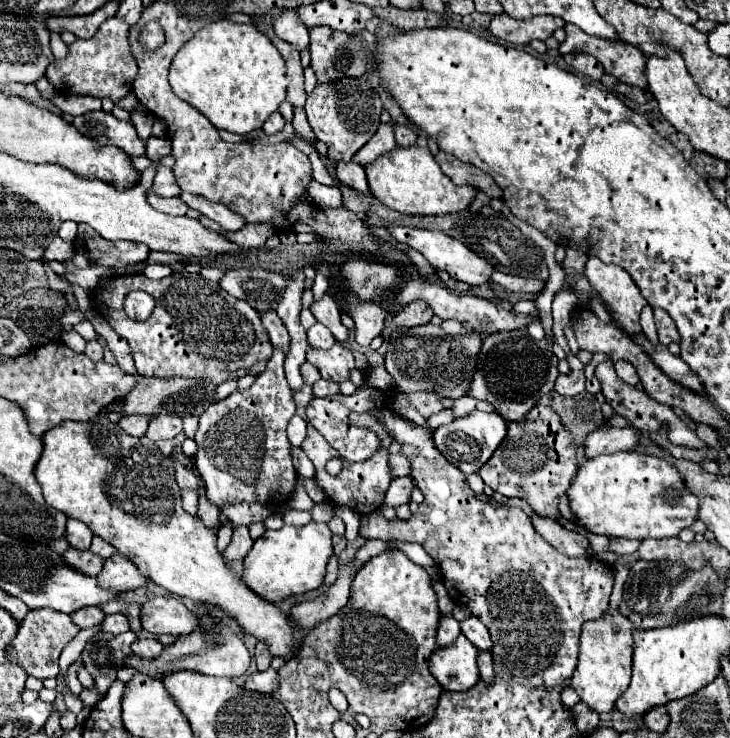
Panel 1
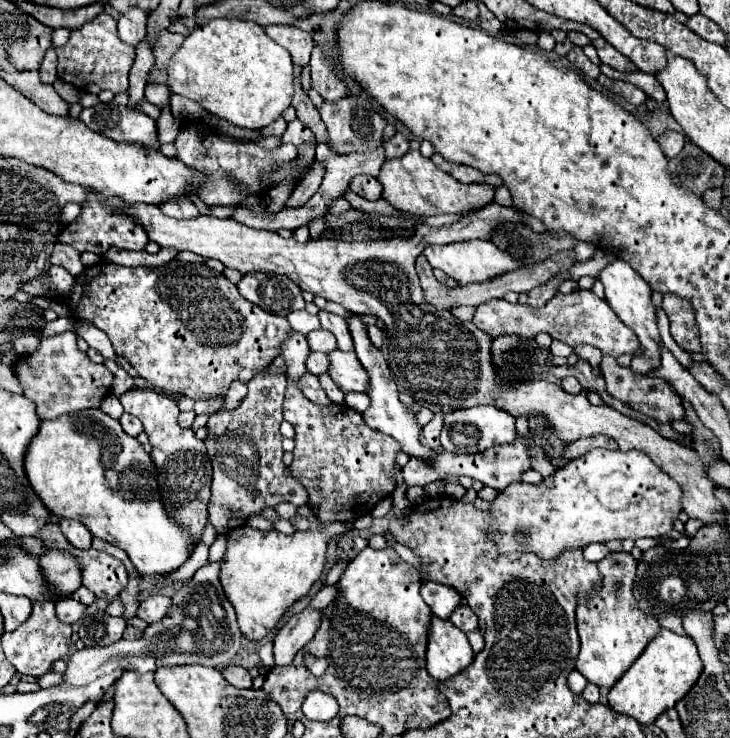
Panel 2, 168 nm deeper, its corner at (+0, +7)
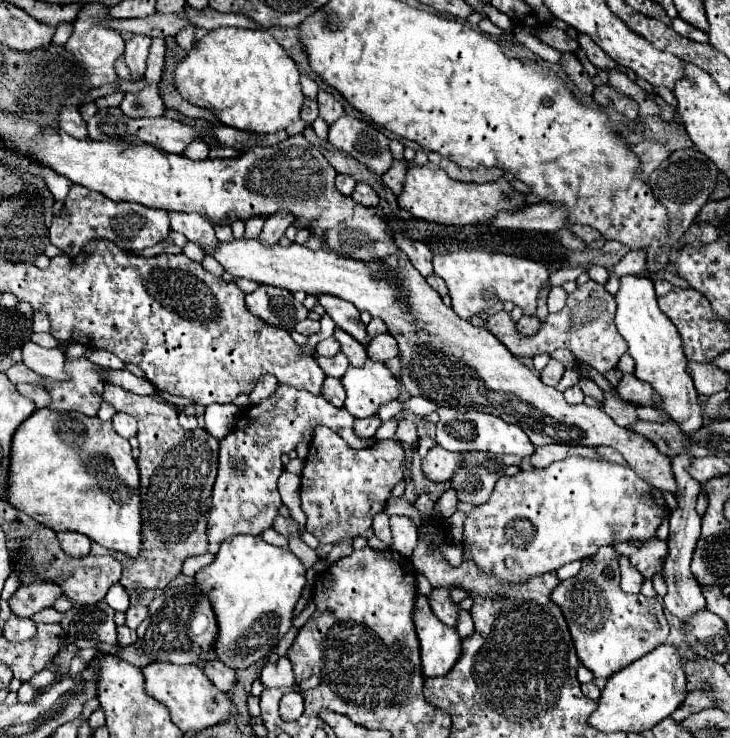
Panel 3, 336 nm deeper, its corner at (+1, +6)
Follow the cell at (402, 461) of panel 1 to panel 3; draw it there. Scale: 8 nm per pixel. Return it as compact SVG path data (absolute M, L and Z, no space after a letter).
M378 513L374 517L374 535L386 545L392 545L392 533L390 533L390 525L388 525L388 515L386 513Z

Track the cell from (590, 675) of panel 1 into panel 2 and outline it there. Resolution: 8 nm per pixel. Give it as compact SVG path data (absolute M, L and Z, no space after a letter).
M613 552L597 566L603 576L603 588L595 594L579 596L577 604L577 630L581 638L581 652L575 666L591 684L599 688L613 688L661 626L655 618L647 616L635 606L631 588L635 582L637 562L629 552Z

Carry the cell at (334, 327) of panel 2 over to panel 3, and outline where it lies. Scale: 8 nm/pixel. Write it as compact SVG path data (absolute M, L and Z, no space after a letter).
M334 329L334 339L340 341L342 351L346 353L346 357L350 359L350 363L352 363L354 367L362 367L362 365L366 363L368 355L366 355L366 347L364 347L362 343L354 341L354 337L350 337L350 335L348 335L346 331L342 331L342 329Z

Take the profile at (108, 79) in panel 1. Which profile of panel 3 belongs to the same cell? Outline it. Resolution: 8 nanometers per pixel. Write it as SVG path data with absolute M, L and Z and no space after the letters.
M92 3L92 5L84 5L74 21L74 33L66 43L66 49L70 53L74 53L74 57L84 65L84 69L88 71L90 77L90 87L100 87L112 81L118 81L116 71L114 71L114 61L124 53L124 39L120 37L120 33L106 29L102 25L98 25L96 17L104 17L108 13L108 9L104 5Z

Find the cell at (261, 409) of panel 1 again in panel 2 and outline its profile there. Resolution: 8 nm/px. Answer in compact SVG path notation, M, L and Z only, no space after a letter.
M259 372L249 380L249 392L233 410L219 410L207 420L207 436L205 448L209 460L213 464L213 482L211 482L211 498L209 498L209 520L215 526L217 534L227 534L233 528L245 524L245 520L253 514L259 514L265 506L277 506L279 502L293 502L297 506L307 506L307 490L285 472L283 464L283 448L279 424L283 422L283 398L285 398L287 380L283 372Z

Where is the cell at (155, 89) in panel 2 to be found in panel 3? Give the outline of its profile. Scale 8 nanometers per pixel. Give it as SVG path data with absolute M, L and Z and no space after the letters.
M190 24L175 36L176 41L180 43L180 47L182 47L182 49L188 49L188 51L190 51L190 47L192 47L196 41L195 31L196 26Z

